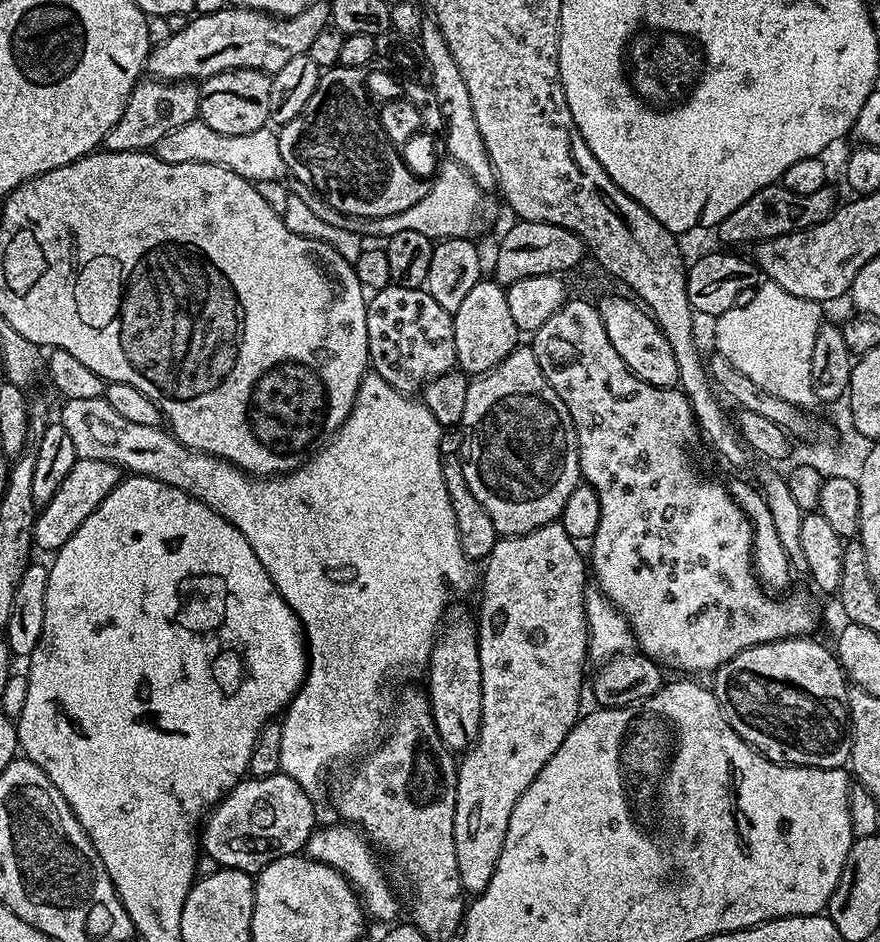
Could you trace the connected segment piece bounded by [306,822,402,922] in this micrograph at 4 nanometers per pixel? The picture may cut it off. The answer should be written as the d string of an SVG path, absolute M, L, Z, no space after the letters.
M335 822L317 827L312 833L306 845L306 855L309 860L317 860L334 870L338 870L347 878L352 888L364 905L365 913L376 920L388 920L392 922L396 916L402 912L402 904L396 901L396 896L392 893L392 888L388 885L388 876L384 873L384 868L380 865L381 857L374 851L369 839L359 828L347 822Z

